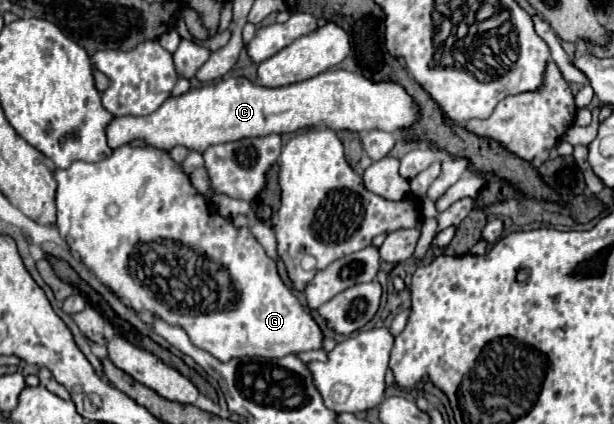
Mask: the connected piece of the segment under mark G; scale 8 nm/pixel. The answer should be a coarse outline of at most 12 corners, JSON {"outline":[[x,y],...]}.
{"outline":[[169,152],[55,170],[57,230],[219,362],[321,350]]}

